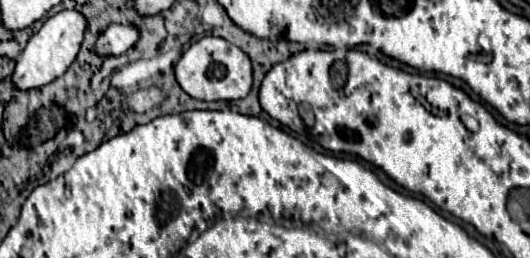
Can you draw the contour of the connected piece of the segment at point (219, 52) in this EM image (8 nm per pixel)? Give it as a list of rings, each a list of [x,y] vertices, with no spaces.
[[[205,35],[195,41],[175,65],[175,77],[181,89],[193,99],[201,101],[235,101],[247,97],[253,83],[253,69],[249,57],[237,47],[229,45],[225,39]]]

